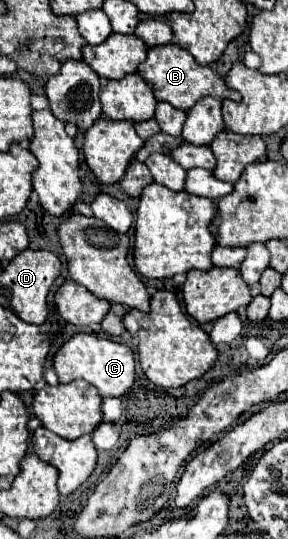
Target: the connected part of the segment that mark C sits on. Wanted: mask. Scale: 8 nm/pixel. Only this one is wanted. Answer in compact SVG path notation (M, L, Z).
M79 333L69 339L53 359L55 373L59 375L61 383L71 383L75 379L85 379L97 387L103 397L123 397L135 383L135 357L133 349L121 345L117 341Z

